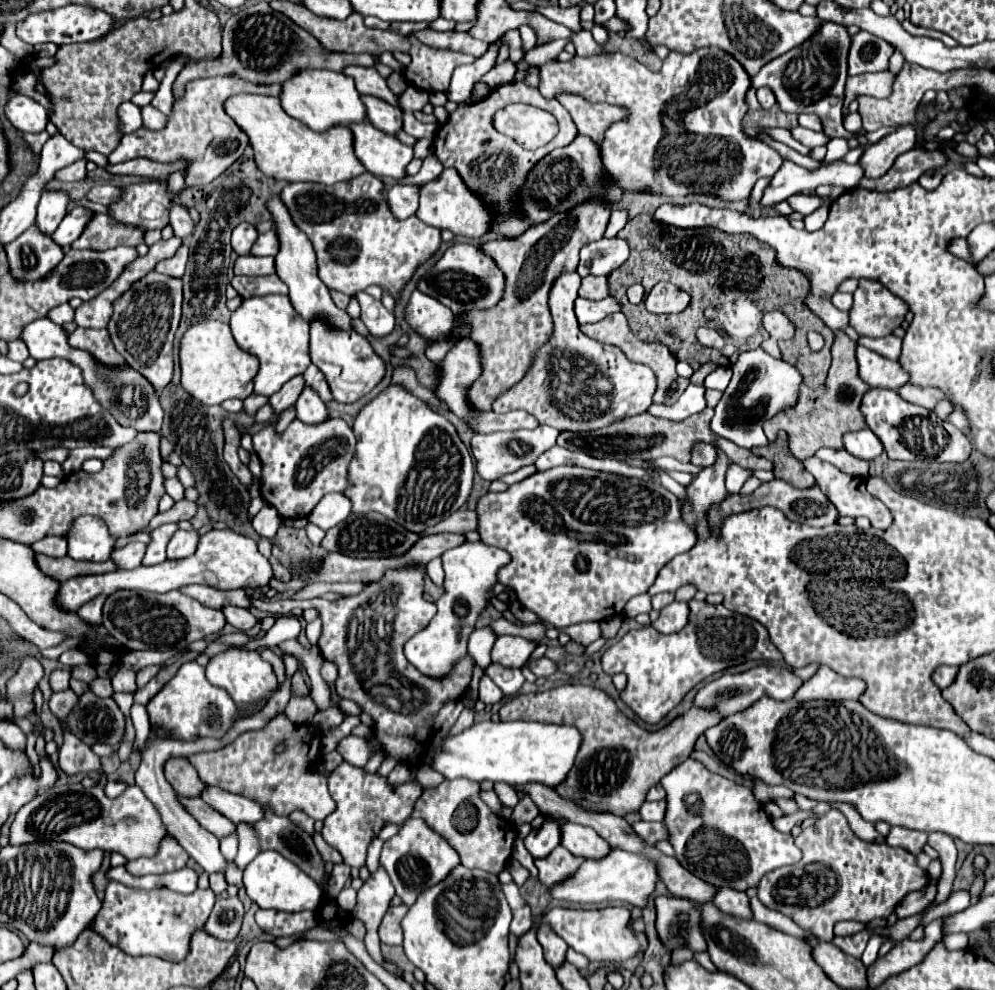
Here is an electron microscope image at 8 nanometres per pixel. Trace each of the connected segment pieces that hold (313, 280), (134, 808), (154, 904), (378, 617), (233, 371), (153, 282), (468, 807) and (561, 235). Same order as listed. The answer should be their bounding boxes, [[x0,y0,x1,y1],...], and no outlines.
[[266,196,350,326],[10,784,168,860],[90,882,216,962],[248,564,476,768],[180,320,258,404],[108,272,182,394],[410,778,516,874],[452,200,610,412]]

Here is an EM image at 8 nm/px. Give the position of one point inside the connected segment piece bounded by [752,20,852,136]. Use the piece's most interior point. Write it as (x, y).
(802, 81)

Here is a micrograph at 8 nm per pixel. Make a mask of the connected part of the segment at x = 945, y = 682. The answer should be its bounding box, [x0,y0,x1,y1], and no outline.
[932,666,958,690]

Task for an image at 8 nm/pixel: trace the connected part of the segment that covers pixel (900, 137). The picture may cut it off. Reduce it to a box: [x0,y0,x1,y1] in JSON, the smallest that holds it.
[860,124,916,178]

